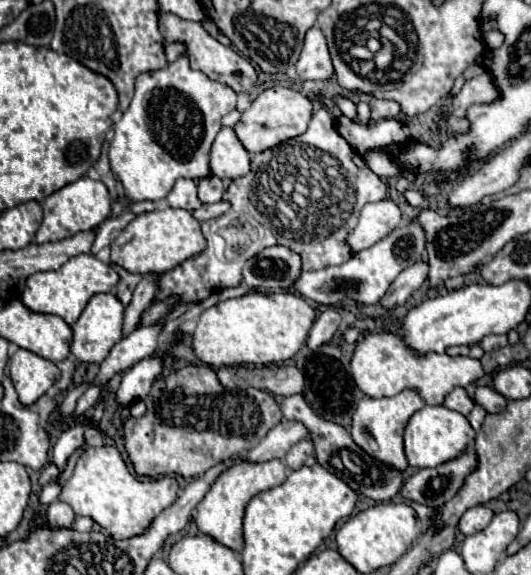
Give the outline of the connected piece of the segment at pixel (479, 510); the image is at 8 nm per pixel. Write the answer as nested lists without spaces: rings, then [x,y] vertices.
[[[476,505],[472,509],[468,509],[460,521],[458,521],[458,531],[462,535],[474,535],[478,531],[482,531],[484,527],[488,527],[488,523],[492,521],[494,517],[494,511],[484,507],[484,505]]]

